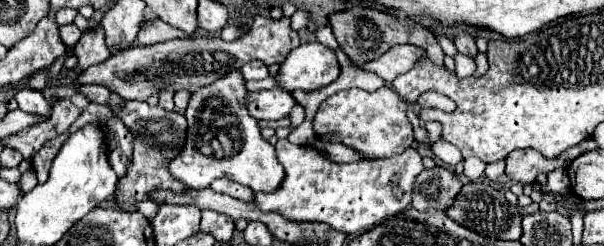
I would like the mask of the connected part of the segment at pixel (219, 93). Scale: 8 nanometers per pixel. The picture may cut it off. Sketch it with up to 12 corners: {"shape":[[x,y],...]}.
{"shape":[[246,79],[192,93],[186,145],[168,165],[188,189],[230,177],[282,183],[248,113]]}

